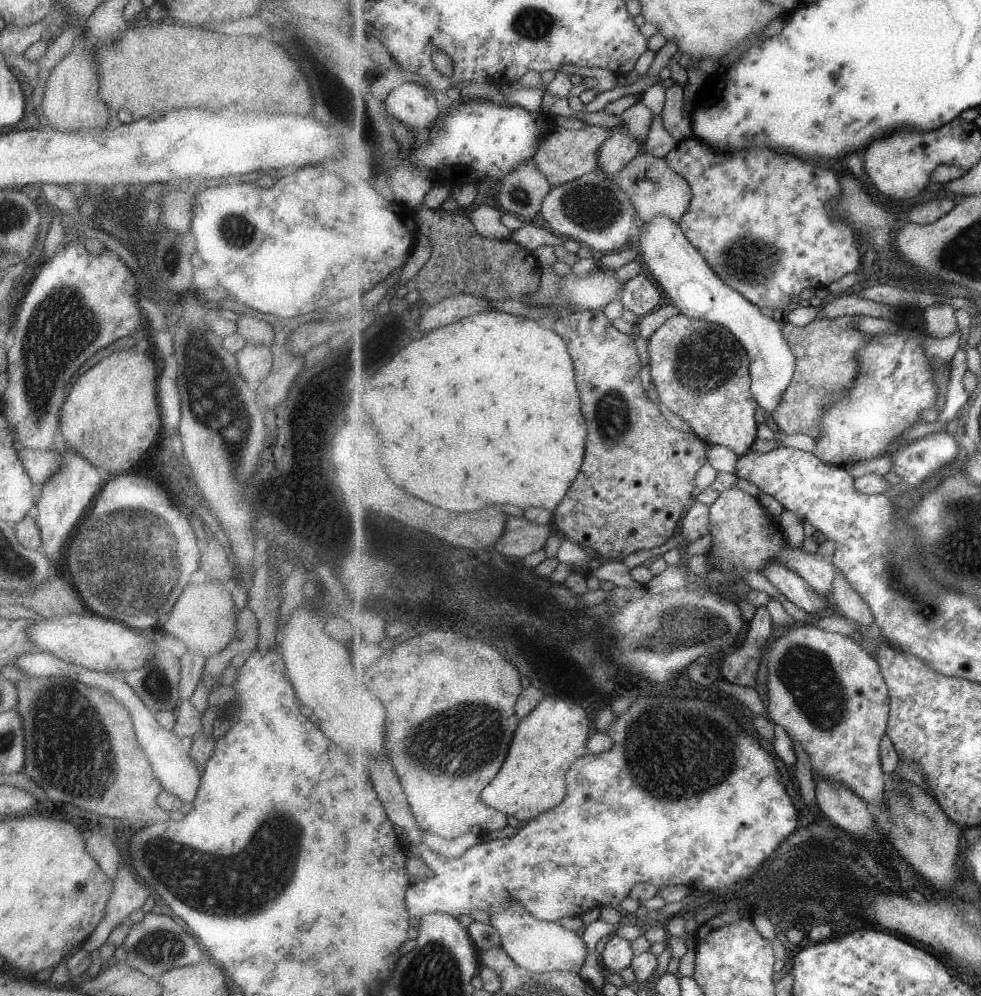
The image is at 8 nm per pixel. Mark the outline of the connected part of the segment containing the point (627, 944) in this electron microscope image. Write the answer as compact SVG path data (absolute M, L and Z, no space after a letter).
M617 933L608 940L602 952L601 964L605 970L611 972L624 972L630 964L634 963L637 953L634 949L634 942L628 938L622 938Z

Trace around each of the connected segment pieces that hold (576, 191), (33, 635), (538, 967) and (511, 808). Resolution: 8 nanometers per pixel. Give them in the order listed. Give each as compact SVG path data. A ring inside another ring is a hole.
M599 171L554 187L546 196L542 214L556 235L586 244L595 254L601 255L618 253L631 242L630 238L636 234L639 204L624 191L616 177Z
M68 614L60 618L32 620L28 626L30 642L40 646L46 653L60 660L70 662L86 669L112 673L121 676L124 670L142 668L152 654L152 642L134 632L130 627L98 614Z
M512 898L508 910L491 915L491 924L500 930L502 944L506 951L516 960L516 963L533 972L576 972L580 974L581 968L588 958L588 944L578 932L565 928L559 921L542 921L537 918L520 902Z
M548 696L541 704L530 714L522 719L521 726L518 728L517 737L514 738L513 746L510 748L509 758L506 758L502 773L490 782L490 786L486 788L482 794L482 800L488 806L494 806L506 812L509 816L514 816L518 820L525 823L534 821L534 818L541 816L562 805L566 801L567 791L567 775L573 769L576 762L588 753L588 741L594 735L594 724L586 712L586 708Z

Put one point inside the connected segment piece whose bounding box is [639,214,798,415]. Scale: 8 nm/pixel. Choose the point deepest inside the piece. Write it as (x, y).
(683, 271)

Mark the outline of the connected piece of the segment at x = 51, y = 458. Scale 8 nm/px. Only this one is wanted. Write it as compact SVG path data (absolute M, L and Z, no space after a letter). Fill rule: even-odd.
M22 448L17 456L34 482L34 486L44 486L50 478L54 478L54 474L64 464L62 454L57 451L34 452Z

